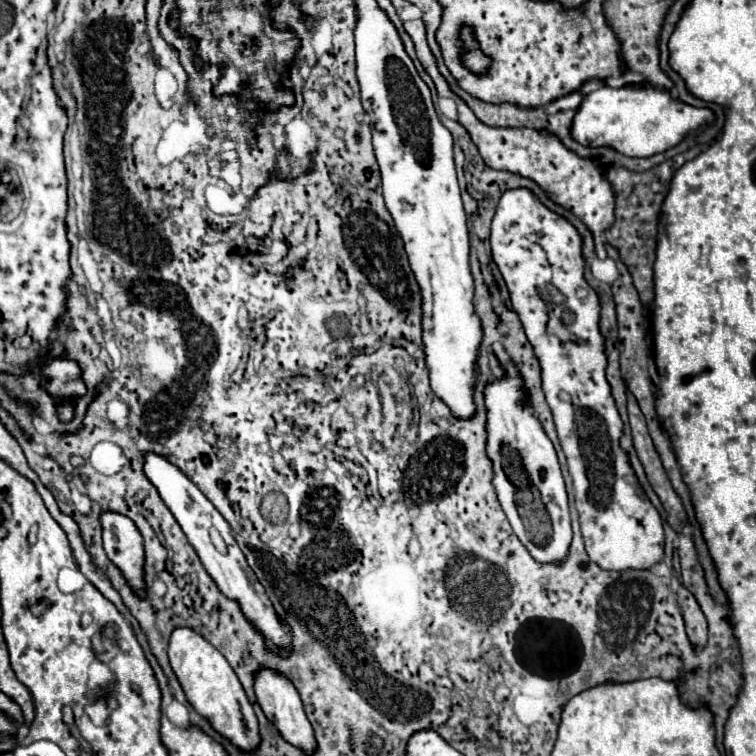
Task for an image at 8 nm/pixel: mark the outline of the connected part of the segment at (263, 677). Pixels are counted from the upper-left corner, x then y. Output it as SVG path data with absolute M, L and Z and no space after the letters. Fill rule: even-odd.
M262 666L254 672L254 692L256 692L256 698L258 698L258 704L262 706L266 718L280 730L280 734L294 746L300 746L304 748L308 754L312 750L316 750L316 742L314 742L314 734L312 734L312 726L304 714L304 708L302 708L302 700L300 700L300 694L298 690L294 688L294 684L280 672L276 672L274 668L268 668L268 666Z

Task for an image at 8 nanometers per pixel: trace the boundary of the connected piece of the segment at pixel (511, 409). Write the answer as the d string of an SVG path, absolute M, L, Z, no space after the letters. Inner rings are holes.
M502 370L500 378L494 378L492 382L486 384L484 404L486 404L486 456L492 462L492 472L494 472L492 486L496 488L498 502L504 514L508 516L514 534L538 562L554 562L554 560L560 562L564 560L564 554L568 552L572 540L568 496L556 450L550 438L546 436L540 420L528 408L528 390L524 386L524 380L518 374Z

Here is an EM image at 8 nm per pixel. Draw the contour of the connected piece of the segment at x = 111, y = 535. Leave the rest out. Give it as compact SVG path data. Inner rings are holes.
M104 510L100 514L100 524L108 558L122 570L128 582L132 582L136 594L144 594L144 548L136 524L128 516L112 510Z

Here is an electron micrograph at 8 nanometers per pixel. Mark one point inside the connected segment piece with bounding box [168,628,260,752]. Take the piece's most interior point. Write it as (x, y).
(211, 686)

